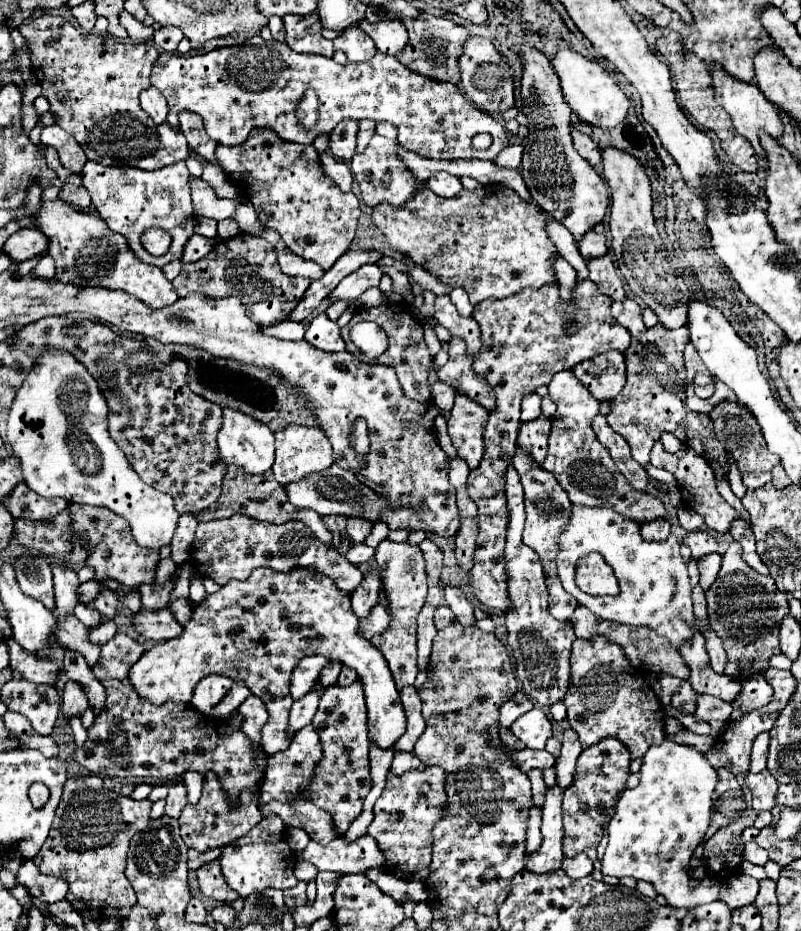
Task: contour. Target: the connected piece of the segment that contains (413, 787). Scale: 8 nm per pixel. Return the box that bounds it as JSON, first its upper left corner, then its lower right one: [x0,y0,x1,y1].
[368,767,446,881]

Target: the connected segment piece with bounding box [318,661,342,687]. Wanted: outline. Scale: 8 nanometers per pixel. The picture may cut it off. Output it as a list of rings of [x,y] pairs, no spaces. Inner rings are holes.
[[[332,661],[332,665],[330,665],[328,669],[324,669],[324,671],[322,671],[318,685],[322,685],[322,687],[328,687],[328,685],[336,683],[336,679],[338,679],[338,675],[340,675],[340,669],[342,669],[342,663],[338,663],[338,661]]]

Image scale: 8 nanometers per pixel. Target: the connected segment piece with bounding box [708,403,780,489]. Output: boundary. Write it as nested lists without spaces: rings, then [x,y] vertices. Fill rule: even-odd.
[[[720,403],[714,407],[714,411],[708,413],[716,439],[724,443],[726,451],[734,457],[734,463],[742,475],[744,485],[750,489],[756,489],[772,480],[772,468],[780,463],[777,455],[770,453],[766,447],[766,441],[762,439],[762,429],[758,427],[758,421],[750,411],[742,409],[742,403]],[[738,405],[740,405],[740,415],[738,415]]]

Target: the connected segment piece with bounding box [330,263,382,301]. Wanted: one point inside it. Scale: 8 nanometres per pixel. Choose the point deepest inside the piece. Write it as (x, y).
(351, 287)

